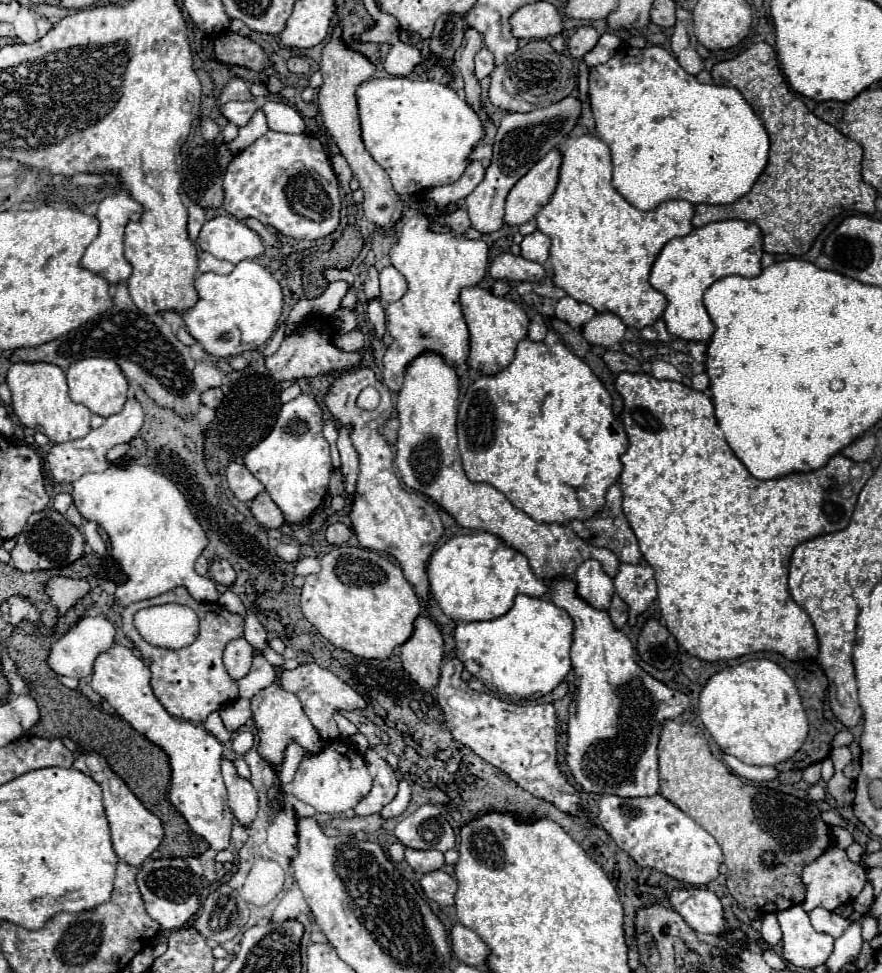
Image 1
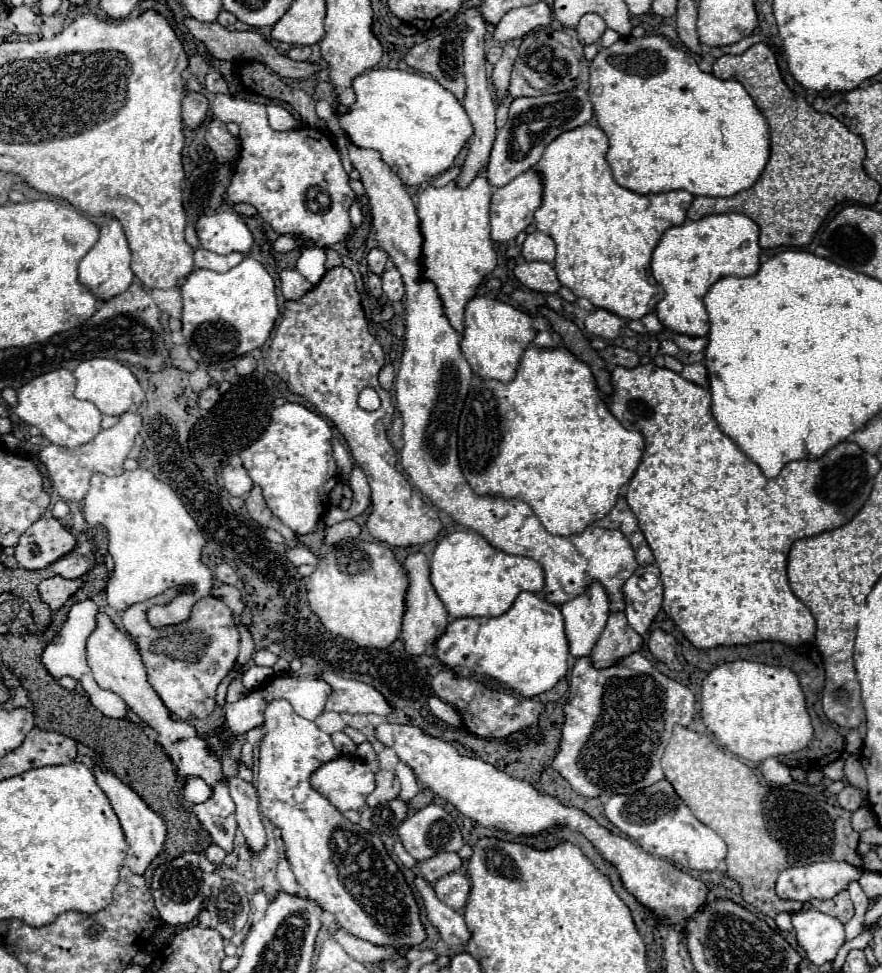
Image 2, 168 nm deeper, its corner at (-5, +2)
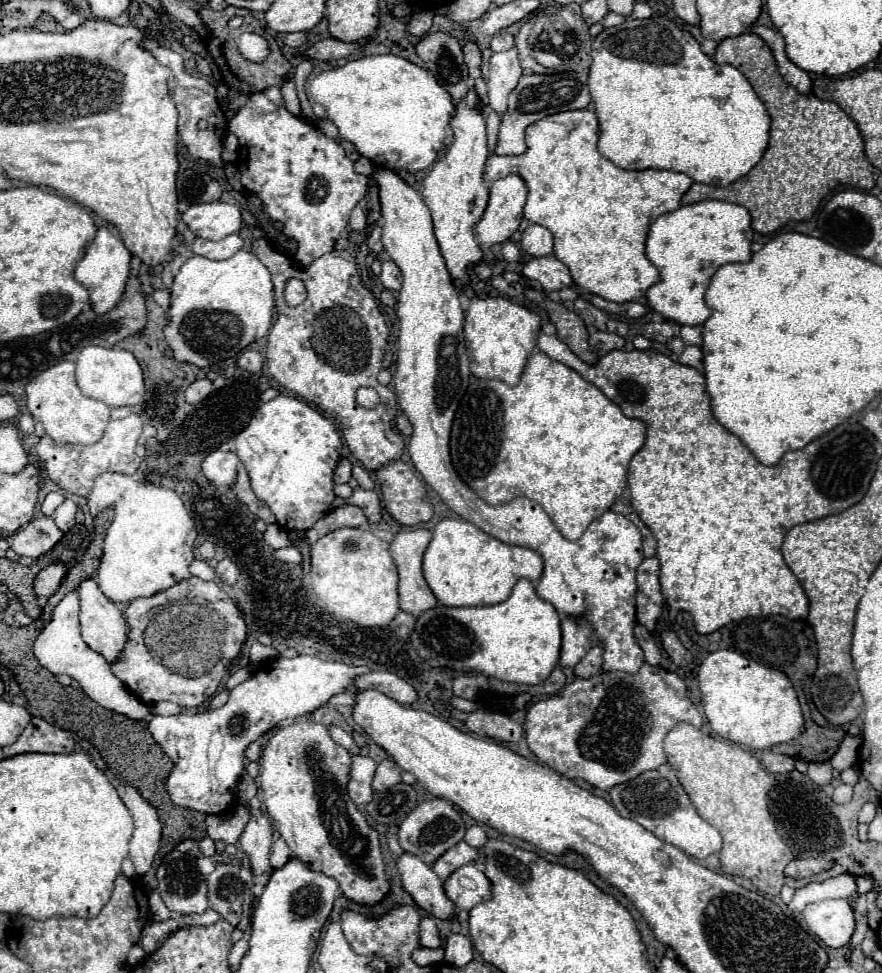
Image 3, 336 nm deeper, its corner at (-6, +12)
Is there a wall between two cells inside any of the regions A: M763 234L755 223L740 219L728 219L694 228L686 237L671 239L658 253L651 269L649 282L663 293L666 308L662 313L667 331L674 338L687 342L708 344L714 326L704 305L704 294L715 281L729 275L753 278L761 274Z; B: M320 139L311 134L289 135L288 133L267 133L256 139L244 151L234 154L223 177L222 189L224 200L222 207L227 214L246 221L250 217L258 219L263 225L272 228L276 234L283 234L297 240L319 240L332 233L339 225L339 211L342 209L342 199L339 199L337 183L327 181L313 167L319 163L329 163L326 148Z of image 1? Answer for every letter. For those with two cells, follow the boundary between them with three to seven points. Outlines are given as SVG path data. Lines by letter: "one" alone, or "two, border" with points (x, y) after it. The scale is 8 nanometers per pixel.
A: one
B: one

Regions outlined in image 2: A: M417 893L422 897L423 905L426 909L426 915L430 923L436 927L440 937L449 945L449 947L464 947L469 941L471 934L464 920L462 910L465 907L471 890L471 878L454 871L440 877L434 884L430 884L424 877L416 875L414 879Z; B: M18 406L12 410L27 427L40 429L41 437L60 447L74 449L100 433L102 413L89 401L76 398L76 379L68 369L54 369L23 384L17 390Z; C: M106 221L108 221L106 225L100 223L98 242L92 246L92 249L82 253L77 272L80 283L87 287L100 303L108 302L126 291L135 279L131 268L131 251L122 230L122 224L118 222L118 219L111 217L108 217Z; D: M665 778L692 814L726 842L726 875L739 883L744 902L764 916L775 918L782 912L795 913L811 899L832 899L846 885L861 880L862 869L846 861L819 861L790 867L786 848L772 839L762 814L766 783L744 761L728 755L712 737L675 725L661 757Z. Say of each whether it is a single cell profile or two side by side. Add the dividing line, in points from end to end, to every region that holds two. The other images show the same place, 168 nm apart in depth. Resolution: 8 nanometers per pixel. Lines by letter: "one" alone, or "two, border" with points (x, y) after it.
A: two, border (433, 884), (433, 891), (443, 902), (461, 911)
B: one
C: one
D: two, border (789, 867), (786, 867), (775, 880), (775, 892), (781, 898), (793, 899), (802, 904)

